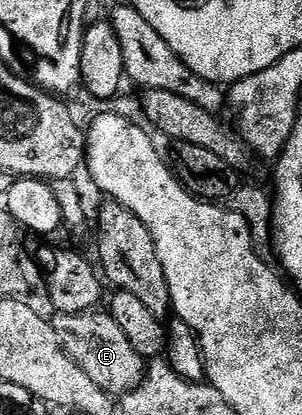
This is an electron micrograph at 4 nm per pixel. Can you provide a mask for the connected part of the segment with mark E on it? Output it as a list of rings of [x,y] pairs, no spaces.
[[[92,309],[82,311],[79,315],[56,314],[55,319],[50,320],[50,325],[67,356],[85,371],[93,385],[112,397],[122,397],[142,379],[145,360],[137,353],[137,349],[133,349],[133,345],[129,345],[129,337],[125,337],[121,325],[113,321],[111,314],[103,312],[102,315],[101,312],[102,310]]]

